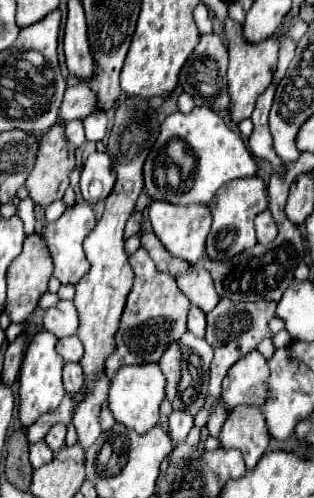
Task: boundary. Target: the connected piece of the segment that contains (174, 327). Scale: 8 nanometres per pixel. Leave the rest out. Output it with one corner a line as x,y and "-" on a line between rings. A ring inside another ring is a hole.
140,247
136,253
130,255
130,265
134,269
134,285
128,293
126,307
122,313
120,327
116,331
116,349
106,359
104,373
108,379
124,365
144,365
144,363
158,363
166,349
172,343
178,343
180,337
188,331
186,329
186,315
190,309
188,297
180,291
176,277
170,273
158,271
154,261
148,257
148,251

